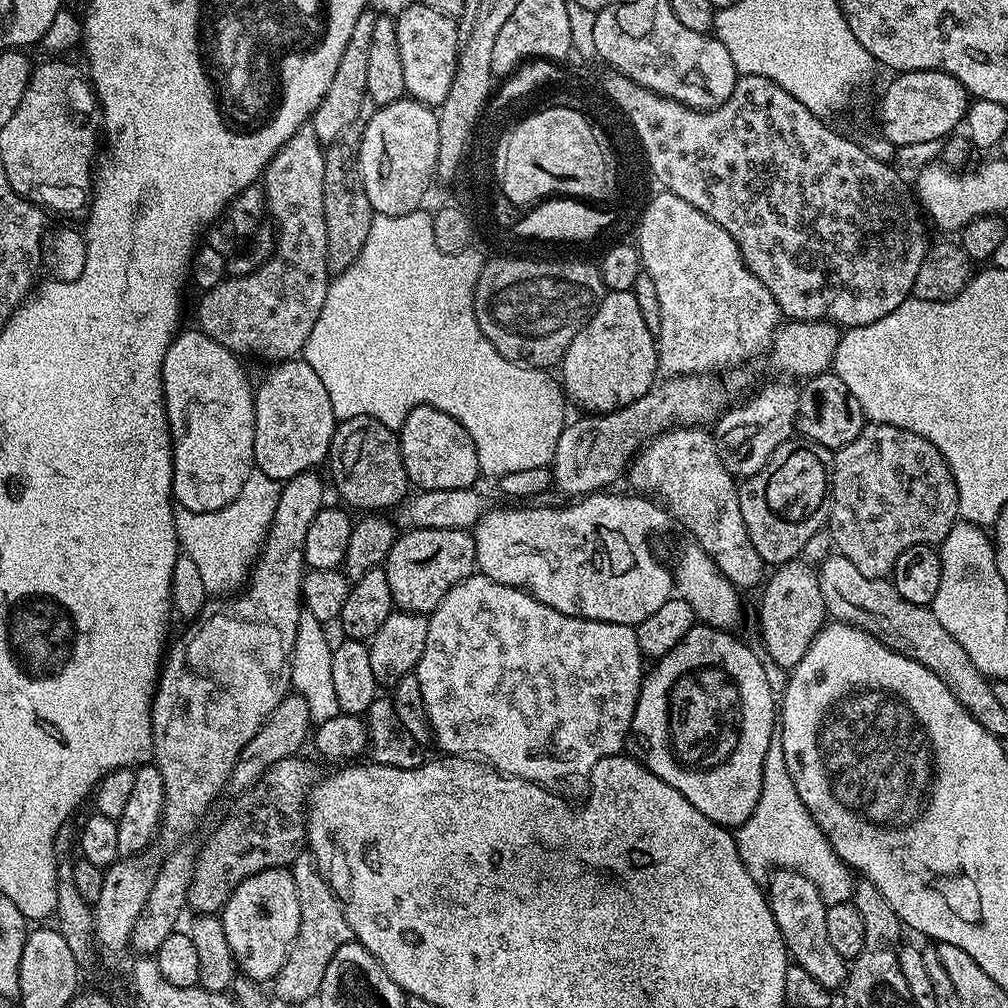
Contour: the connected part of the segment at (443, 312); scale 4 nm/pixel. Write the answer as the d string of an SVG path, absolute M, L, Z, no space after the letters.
M417 210L401 216L373 215L370 222L370 234L366 238L366 246L362 246L356 261L329 283L326 302L322 302L322 314L318 314L318 322L314 322L314 330L310 330L310 338L306 342L302 358L307 364L314 366L314 374L318 374L318 378L322 378L322 386L326 386L326 394L330 394L330 406L334 406L337 421L359 416L373 416L378 418L378 422L382 422L382 426L398 430L406 422L408 412L425 404L450 414L450 418L454 418L458 422L462 422L462 426L466 426L466 434L470 434L470 438L474 438L478 466L485 477L499 478L506 474L514 474L514 470L548 468L554 458L558 438L566 423L566 415L564 416L565 393L555 379L552 381L548 377L549 373L545 369L533 368L515 360L502 358L502 354L498 354L498 350L494 350L490 338L486 338L486 334L482 334L482 330L478 326L478 318L474 314L474 290L478 282L478 274L484 269L485 257L479 256L474 248L469 246L458 254L442 254L442 250L438 250L438 246L434 242L432 216L429 213L424 213L424 210Z

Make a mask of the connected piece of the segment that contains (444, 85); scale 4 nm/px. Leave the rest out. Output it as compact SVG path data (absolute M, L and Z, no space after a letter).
M408 2L400 13L395 13L394 19L407 95L419 104L444 104L446 94L450 94L450 82L454 82L456 57L460 54L457 21L446 14L438 14L438 10L430 10L430 6L418 6L414 2Z

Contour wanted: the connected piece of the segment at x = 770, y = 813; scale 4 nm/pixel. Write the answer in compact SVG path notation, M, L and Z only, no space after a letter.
M773 742L766 754L758 806L745 824L735 829L734 835L738 854L752 876L764 878L777 868L789 868L810 878L810 882L814 882L814 886L818 886L818 890L824 895L825 904L831 906L851 901L854 873L842 862L842 858L838 858L838 854L830 846L828 835L820 829L802 798L798 798L798 790L786 766L780 742Z

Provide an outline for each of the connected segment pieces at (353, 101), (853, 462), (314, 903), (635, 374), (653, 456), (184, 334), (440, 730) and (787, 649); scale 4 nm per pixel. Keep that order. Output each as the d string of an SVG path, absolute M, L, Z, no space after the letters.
M365 10L362 14L358 14L358 22L354 22L354 31L350 33L350 42L346 42L346 50L343 51L334 78L330 81L330 90L326 90L322 102L311 118L310 123L314 134L318 134L320 143L325 146L337 143L343 137L340 135L359 118L360 111L363 110L364 104L366 105L367 64L376 18L377 13L372 10Z
M868 422L865 423L864 429L858 434L858 438L854 438L854 442L835 449L834 455L836 461L832 467L832 505L830 506L826 532L832 535L832 540L836 543L835 551L841 556L850 558L850 562L854 562L854 567L862 574L866 574L866 578L882 580L891 577L892 570L896 566L896 560L906 550L910 550L910 546L922 546L923 544L939 546L946 538L946 534L950 534L950 530L958 523L960 515L958 510L958 486L954 482L954 474L950 470L946 458L942 458L939 450L926 438L898 426Z
M304 850L292 861L290 871L294 878L294 890L298 890L298 934L286 954L286 962L282 962L282 970L276 976L274 987L276 987L276 996L280 1000L285 1000L288 1004L304 1004L307 1000L315 1001L320 994L322 986L322 977L326 975L326 966L330 966L330 958L342 950L342 946L353 939L350 926L344 917L344 907L340 904L330 886L322 878L322 874L316 869L312 859L312 853Z
M608 292L604 301L597 306L592 317L584 323L584 328L570 342L563 360L558 365L559 379L567 399L581 404L584 410L592 414L617 412L627 404L633 404L642 398L657 383L658 361L656 359L656 337L642 319L642 310L638 310L638 302L630 292Z
M677 426L652 437L636 453L626 480L632 483L633 493L659 497L671 515L675 519L677 516L692 531L691 539L700 545L736 589L752 588L765 579L764 559L758 550L754 550L750 534L746 534L746 522L742 522L737 477L726 470L716 437L707 427Z
M199 327L181 331L173 340L172 345L166 350L166 358L162 362L162 386L164 387L164 405L168 420L168 431L172 438L172 497L175 503L182 508L193 510L195 513L210 513L228 505L238 496L242 485L249 478L249 474L255 469L254 460L254 418L256 417L256 398L254 395L253 381L248 381L244 374L241 357L236 353L226 350L214 338L200 331Z
M473 574L455 584L428 616L426 650L422 650L422 658L416 663L414 675L428 715L428 725L432 728L432 740L444 751L441 753L448 756L479 758L501 774L517 776L540 784L557 794L564 794L567 793L567 788L572 788L575 784L583 785L594 766L602 762L602 758L610 758L625 751L624 739L629 739L634 710L640 697L640 685L646 675L645 665L640 663L642 657L633 625L567 616L538 602L523 588L506 586L502 582L494 582L485 576Z
M803 559L787 560L767 577L760 596L760 636L764 639L767 659L780 668L791 670L810 650L814 638L826 623L826 609L815 567L803 564Z

